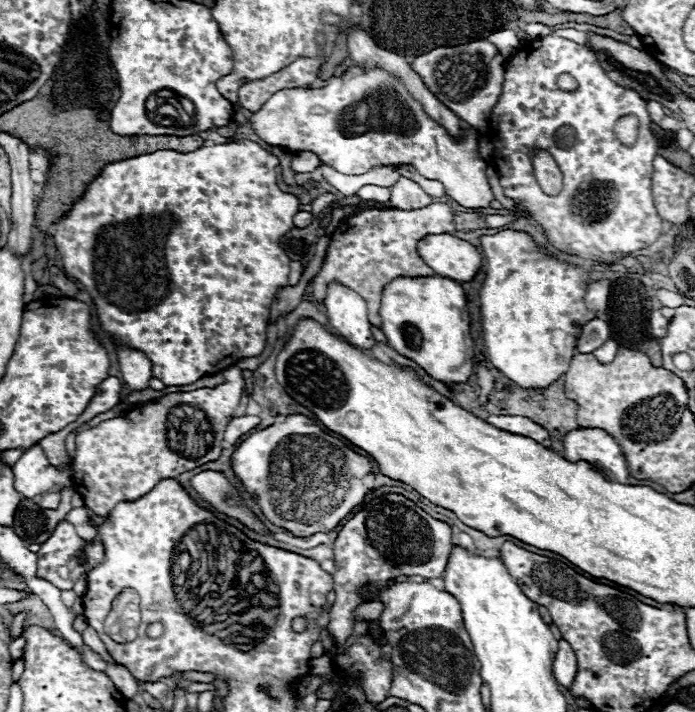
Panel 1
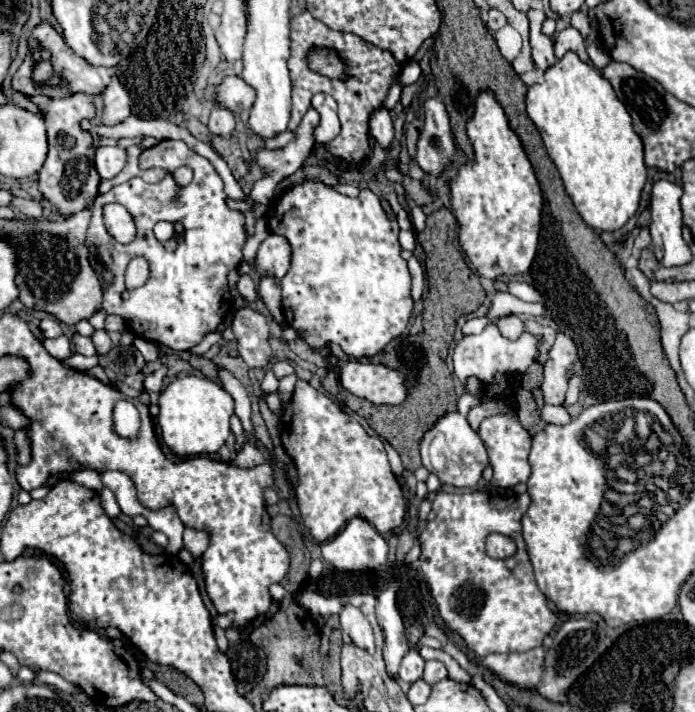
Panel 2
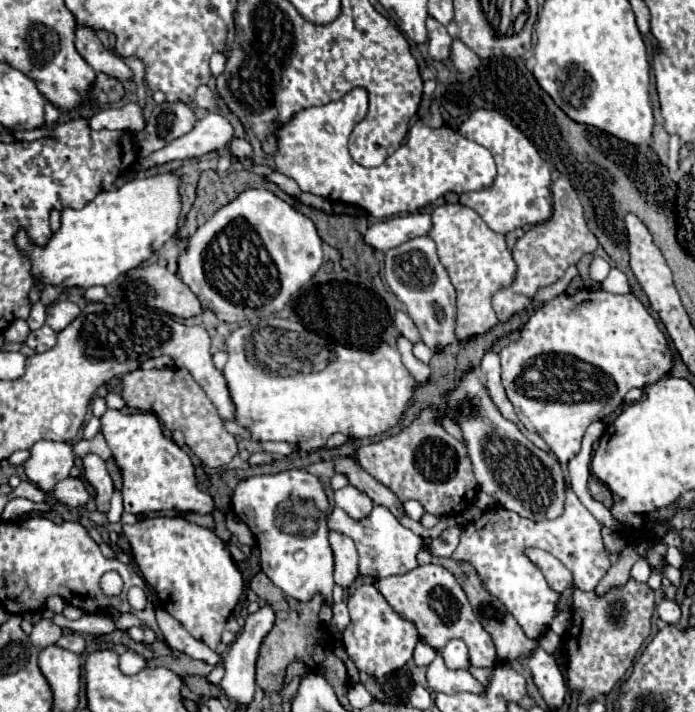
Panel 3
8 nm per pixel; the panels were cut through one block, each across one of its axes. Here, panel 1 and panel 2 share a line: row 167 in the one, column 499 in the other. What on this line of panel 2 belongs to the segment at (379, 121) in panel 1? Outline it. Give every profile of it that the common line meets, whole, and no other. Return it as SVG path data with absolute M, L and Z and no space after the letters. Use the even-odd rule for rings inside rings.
M490 324L486 326L480 334L476 336L464 336L456 348L454 348L454 372L456 376L460 378L462 386L464 386L464 392L466 390L466 380L468 378L478 378L482 388L478 392L474 392L476 398L484 400L484 396L490 400L490 398L496 398L496 376L502 374L506 376L508 380L512 380L516 386L522 378L522 374L526 374L526 370L536 362L536 356L538 356L538 348L542 344L542 336L534 336L530 332L522 332L522 336L518 340L508 340L500 334L498 326L496 324ZM508 410L504 414L496 414L490 416L486 420L482 420L480 430L478 430L486 450L488 450L488 458L490 464L494 468L494 478L492 478L492 486L500 486L500 488L514 488L520 482L526 482L532 474L532 466L528 464L528 454L530 454L530 444L532 444L532 436L530 432L520 424L518 420L518 410Z

